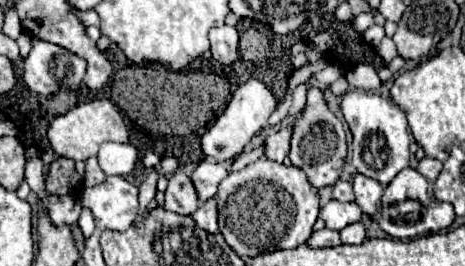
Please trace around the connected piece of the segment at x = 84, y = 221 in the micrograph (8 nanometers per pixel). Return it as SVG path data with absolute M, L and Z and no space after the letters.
M82 206L80 218L78 218L78 226L82 228L82 232L84 232L86 238L90 238L90 234L94 232L94 218L92 218L92 212L86 206Z

